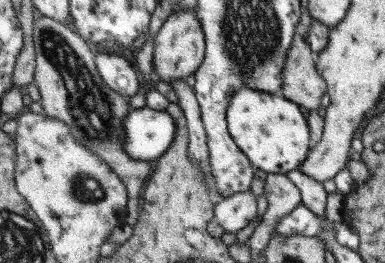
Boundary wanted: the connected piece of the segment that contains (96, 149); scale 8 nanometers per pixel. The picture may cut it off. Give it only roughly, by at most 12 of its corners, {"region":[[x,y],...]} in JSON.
{"region":[[59,20],[32,23],[41,111],[127,185],[140,219],[152,162],[126,151],[128,96]]}

